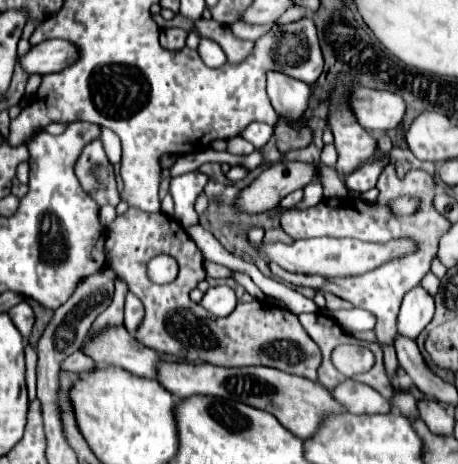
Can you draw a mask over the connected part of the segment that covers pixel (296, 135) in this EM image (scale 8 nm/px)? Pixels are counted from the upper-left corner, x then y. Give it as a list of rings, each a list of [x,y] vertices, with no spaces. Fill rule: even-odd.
[[[277,122],[277,126],[275,126],[275,144],[277,144],[277,150],[281,152],[281,154],[285,154],[285,152],[289,152],[289,150],[295,150],[295,148],[303,148],[303,146],[307,146],[309,142],[311,142],[311,128],[303,128],[303,130],[295,130],[295,128],[291,128],[289,124],[285,124],[285,122]]]

